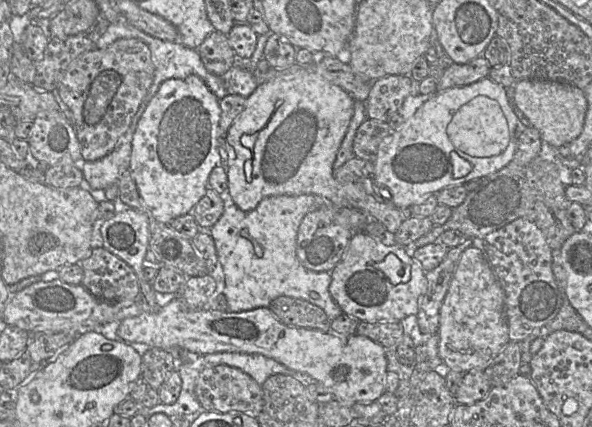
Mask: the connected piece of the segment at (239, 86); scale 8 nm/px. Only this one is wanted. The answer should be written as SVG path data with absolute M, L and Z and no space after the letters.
M274 33L259 35L255 51L249 60L237 60L236 65L222 76L228 93L247 98L258 87L252 69L255 68L256 63L263 58L264 47L270 34Z

